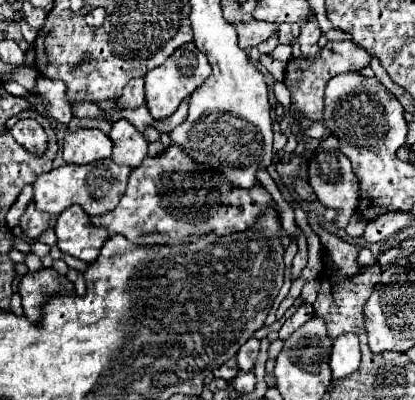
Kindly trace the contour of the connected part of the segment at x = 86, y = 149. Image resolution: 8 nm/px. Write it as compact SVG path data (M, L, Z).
M79 129L73 133L69 131L65 135L63 159L65 163L85 165L99 159L109 159L111 149L113 149L111 139L99 129Z

